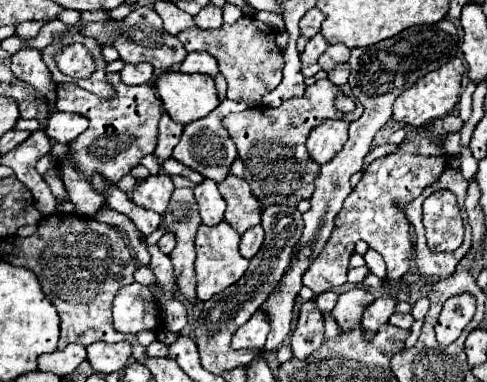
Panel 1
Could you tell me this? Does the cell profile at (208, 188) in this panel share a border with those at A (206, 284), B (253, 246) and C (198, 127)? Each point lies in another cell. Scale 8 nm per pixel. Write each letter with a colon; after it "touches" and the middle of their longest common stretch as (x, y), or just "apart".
A: touches (212, 225)
B: apart
C: touches (211, 180)

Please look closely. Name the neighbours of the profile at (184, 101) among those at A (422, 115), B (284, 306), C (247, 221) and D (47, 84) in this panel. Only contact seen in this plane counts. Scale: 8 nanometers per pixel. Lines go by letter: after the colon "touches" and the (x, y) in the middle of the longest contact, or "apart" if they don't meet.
A: apart
B: apart
C: apart
D: apart

